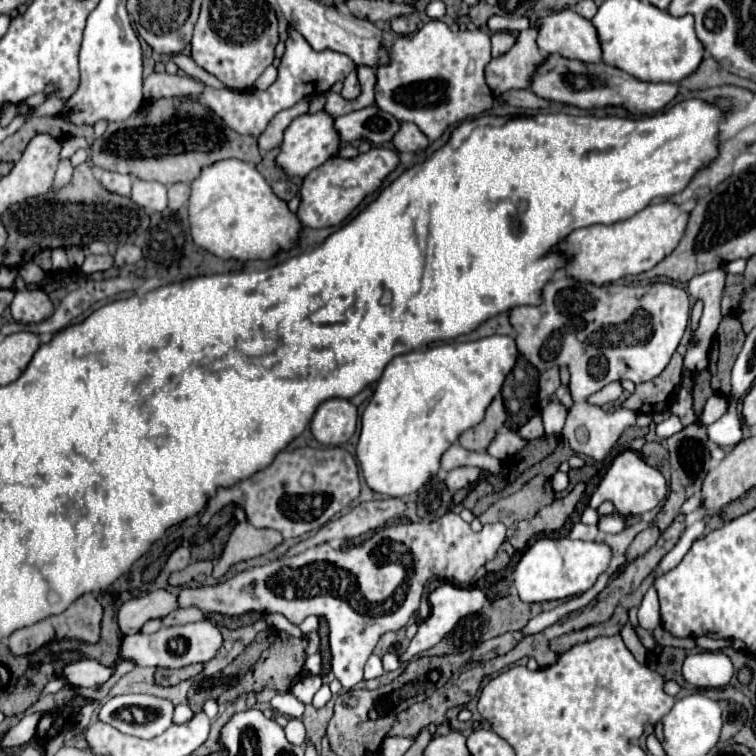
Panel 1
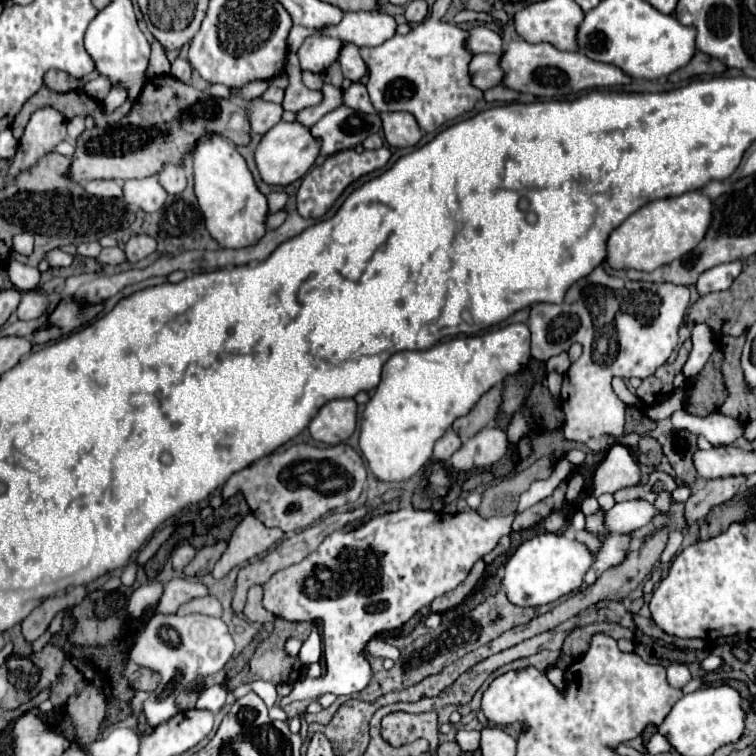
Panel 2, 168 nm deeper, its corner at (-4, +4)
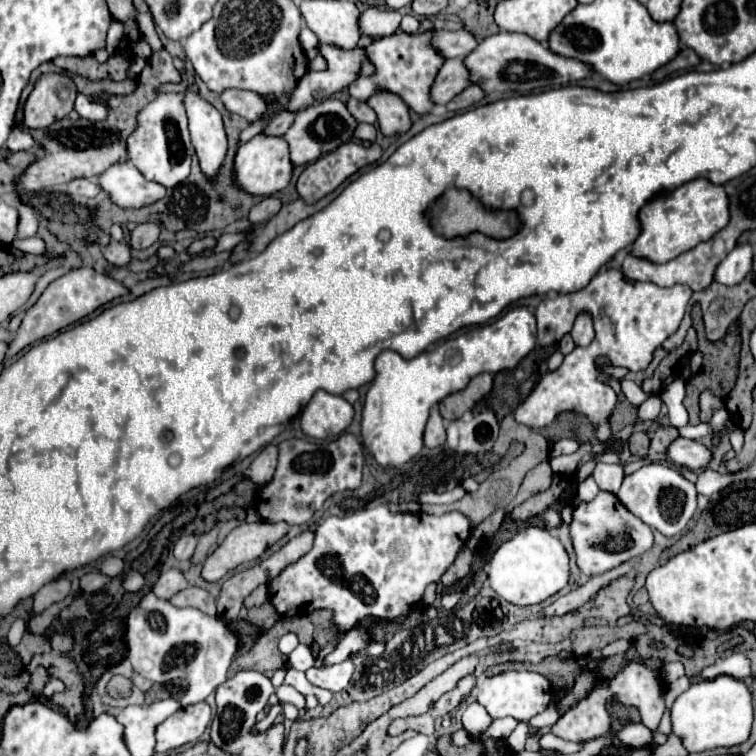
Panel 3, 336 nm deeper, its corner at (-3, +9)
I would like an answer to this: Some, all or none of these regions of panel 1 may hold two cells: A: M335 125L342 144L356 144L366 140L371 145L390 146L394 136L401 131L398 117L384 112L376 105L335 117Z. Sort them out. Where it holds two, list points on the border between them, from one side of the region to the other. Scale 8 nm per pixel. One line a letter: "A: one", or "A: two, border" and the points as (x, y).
A: one

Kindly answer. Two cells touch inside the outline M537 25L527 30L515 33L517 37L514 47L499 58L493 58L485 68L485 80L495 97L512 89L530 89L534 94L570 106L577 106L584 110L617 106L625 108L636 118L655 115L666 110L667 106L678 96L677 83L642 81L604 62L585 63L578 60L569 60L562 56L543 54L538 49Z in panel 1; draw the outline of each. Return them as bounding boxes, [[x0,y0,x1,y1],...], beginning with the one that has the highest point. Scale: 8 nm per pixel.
[[485,25,549,97],[530,55,680,118]]

